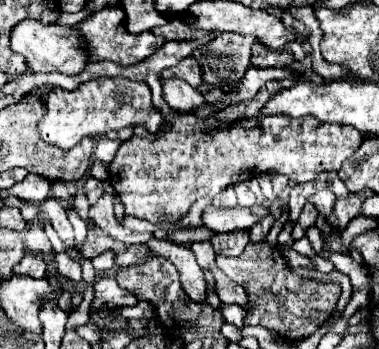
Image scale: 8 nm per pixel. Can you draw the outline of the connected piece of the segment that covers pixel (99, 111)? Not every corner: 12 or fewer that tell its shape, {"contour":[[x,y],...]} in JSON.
{"contour":[[122,76],[52,88],[40,136],[84,136],[164,122],[150,86]]}

